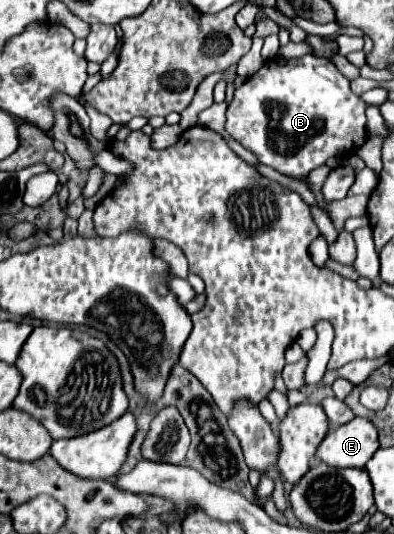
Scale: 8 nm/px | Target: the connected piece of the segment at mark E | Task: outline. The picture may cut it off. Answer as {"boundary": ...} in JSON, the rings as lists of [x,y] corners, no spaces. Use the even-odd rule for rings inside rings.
{"boundary":[[[355,417],[327,433],[317,457],[331,467],[365,467],[377,449],[377,427],[365,417]]]}

